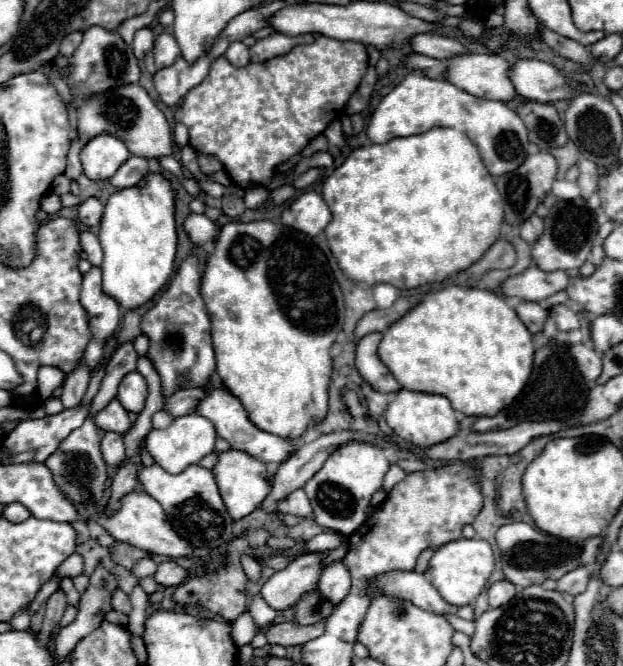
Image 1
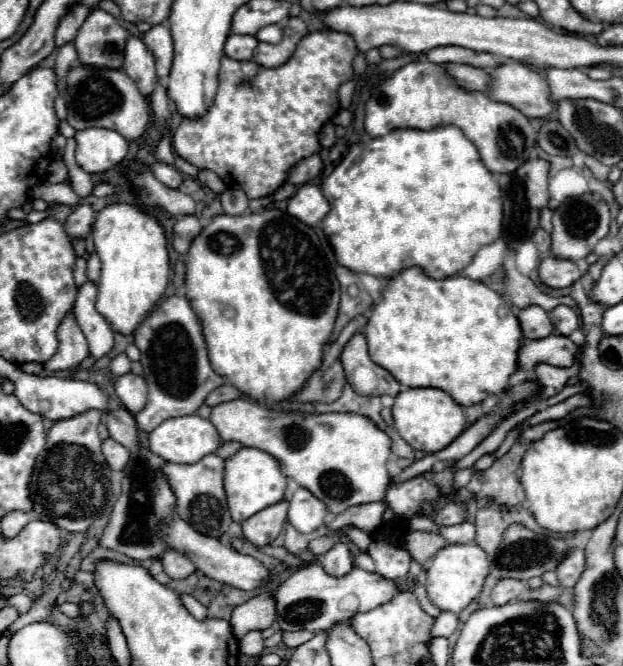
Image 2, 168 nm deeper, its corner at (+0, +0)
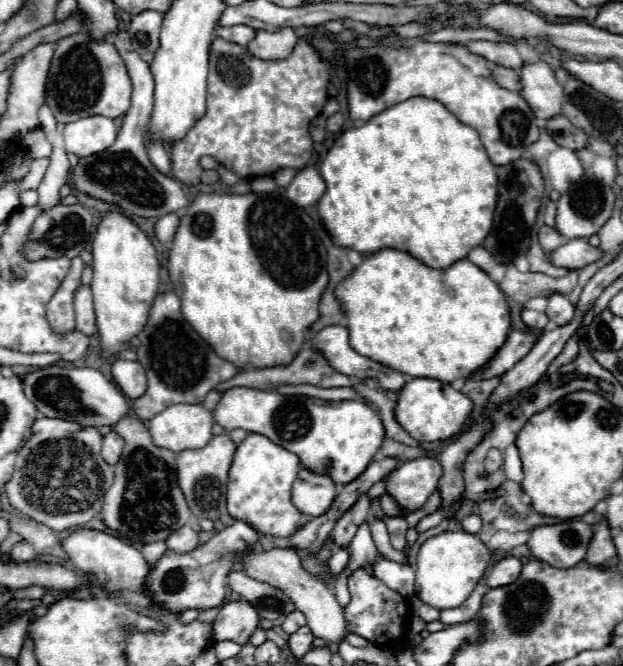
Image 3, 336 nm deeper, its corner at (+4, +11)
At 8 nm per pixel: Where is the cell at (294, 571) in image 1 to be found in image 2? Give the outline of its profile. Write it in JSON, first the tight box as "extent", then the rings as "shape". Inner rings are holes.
{"extent":[229,592,275,638],"shape":[[[263,592],[249,602],[237,606],[229,620],[233,634],[241,638],[249,630],[265,630],[275,622],[275,600],[271,600],[271,592]]]}

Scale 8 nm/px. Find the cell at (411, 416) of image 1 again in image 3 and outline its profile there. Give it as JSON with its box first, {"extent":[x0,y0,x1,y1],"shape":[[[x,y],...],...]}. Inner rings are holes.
{"extent":[395,377,473,443],"shape":[[[415,377],[405,383],[405,387],[399,391],[395,417],[399,425],[419,443],[427,441],[447,441],[459,435],[473,411],[473,401],[463,395],[461,391],[453,389],[449,383],[441,383],[437,379],[427,377]]]}

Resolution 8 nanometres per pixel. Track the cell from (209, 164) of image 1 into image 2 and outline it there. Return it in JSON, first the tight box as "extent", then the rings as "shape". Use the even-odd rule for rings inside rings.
{"extent":[197,170,225,194],"shape":[[[199,170],[199,174],[197,174],[197,178],[207,186],[207,188],[211,188],[215,194],[221,194],[223,190],[225,190],[225,184],[223,184],[223,180],[215,174],[215,172],[211,172],[211,170]]]}

